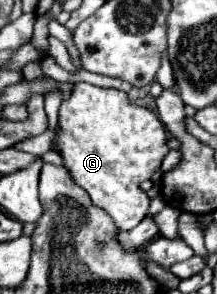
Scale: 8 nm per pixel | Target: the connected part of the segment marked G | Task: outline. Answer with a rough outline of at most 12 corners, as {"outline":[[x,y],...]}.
{"outline":[[77,83],[57,149],[93,203],[131,231],[139,183],[169,153],[157,115]]}

